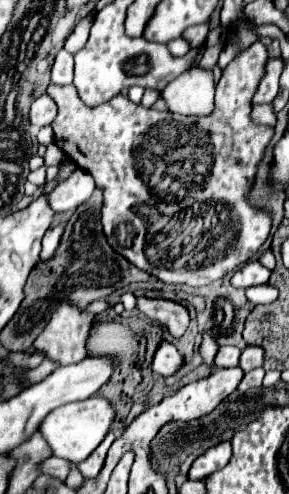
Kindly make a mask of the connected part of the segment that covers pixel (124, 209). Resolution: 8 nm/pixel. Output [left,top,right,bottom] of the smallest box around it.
[47,42,273,286]

